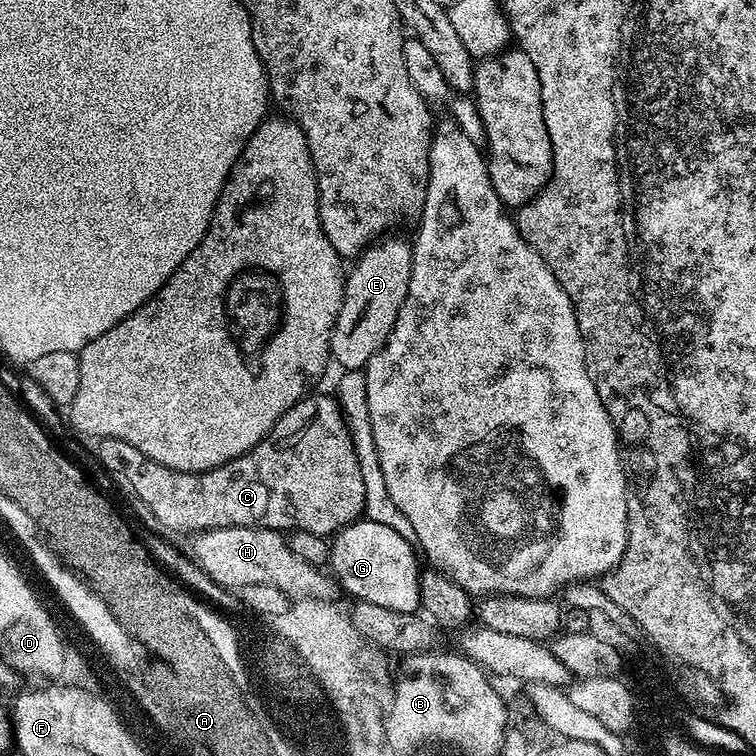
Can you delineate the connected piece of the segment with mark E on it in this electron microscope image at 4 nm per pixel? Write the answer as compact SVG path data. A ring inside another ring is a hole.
M388 234L383 238L377 239L375 242L368 245L359 256L355 257L353 266L351 265L350 271L347 273L344 282L344 297L342 298L342 310L338 310L338 322L334 322L334 330L332 331L332 342L330 345L330 356L333 361L336 360L341 365L341 369L365 369L368 367L370 358L374 358L374 354L378 354L378 350L386 342L386 338L390 334L390 330L394 330L394 322L398 318L398 310L402 310L404 299L406 298L406 290L410 286L410 274L412 273L412 246L406 239L399 240L398 237L392 236L396 234Z

